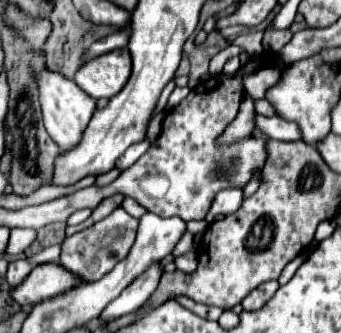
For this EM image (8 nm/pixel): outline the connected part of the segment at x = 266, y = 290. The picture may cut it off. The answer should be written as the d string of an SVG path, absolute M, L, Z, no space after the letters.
M275 280L261 284L261 286L257 286L249 296L245 296L245 300L241 302L241 306L243 306L245 310L259 310L259 308L275 294L277 288L279 288L279 282L275 282Z

